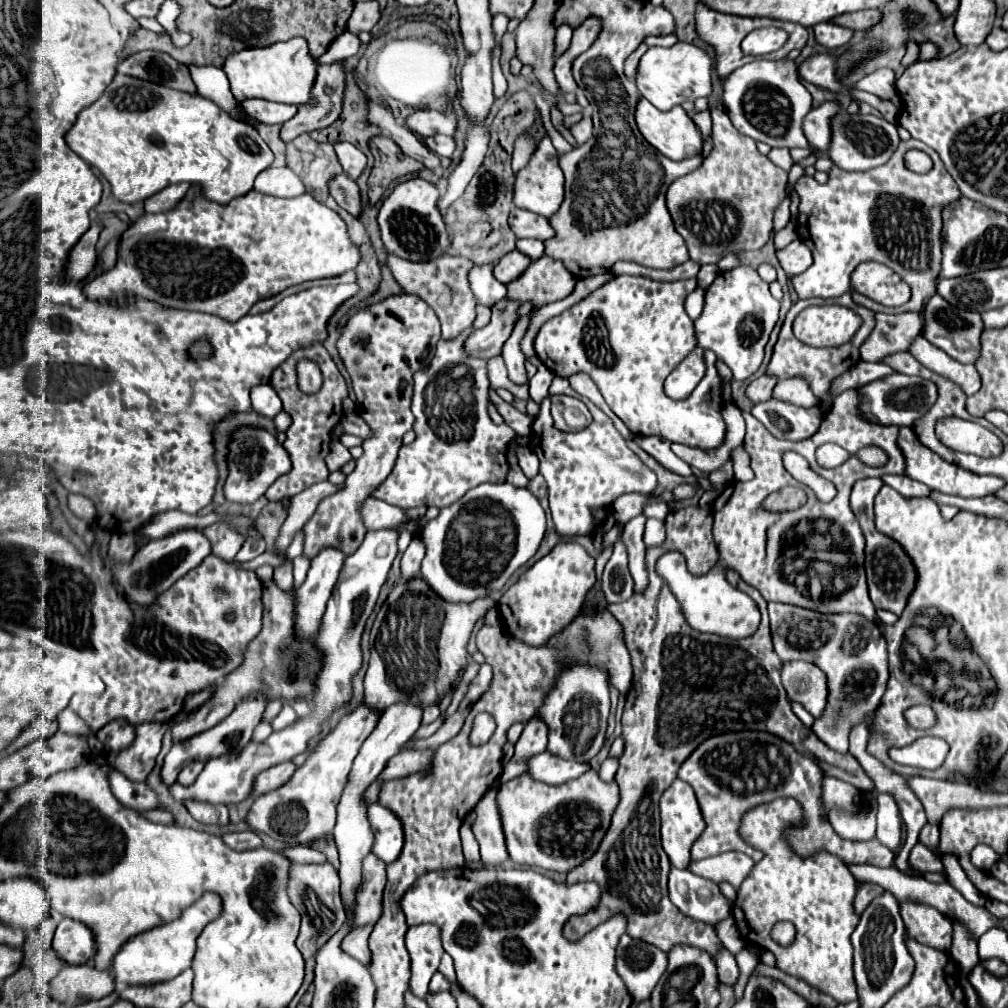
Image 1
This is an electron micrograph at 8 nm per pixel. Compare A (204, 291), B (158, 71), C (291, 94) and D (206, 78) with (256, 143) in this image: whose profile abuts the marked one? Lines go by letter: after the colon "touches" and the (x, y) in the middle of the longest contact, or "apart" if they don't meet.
A: touches (243, 194)
B: touches (156, 83)
C: apart
D: touches (218, 105)

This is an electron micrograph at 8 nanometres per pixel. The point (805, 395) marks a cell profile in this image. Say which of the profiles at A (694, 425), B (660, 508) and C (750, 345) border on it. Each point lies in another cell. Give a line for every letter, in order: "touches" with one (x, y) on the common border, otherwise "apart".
A: apart
B: apart
C: apart

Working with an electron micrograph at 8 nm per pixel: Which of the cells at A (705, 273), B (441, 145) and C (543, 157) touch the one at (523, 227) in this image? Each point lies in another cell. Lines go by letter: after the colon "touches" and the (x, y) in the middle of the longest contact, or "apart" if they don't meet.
A: apart
B: apart
C: touches (531, 211)

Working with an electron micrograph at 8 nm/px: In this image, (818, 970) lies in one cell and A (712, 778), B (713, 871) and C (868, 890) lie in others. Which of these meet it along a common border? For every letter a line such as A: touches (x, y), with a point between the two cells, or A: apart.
A: touches (742, 819)
B: touches (747, 876)
C: touches (854, 899)

